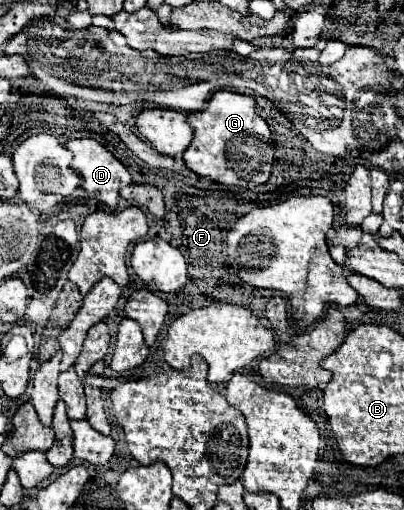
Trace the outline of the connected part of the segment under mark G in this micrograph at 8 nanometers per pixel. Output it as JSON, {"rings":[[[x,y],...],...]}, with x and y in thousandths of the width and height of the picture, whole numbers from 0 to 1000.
{"rings":[[[537,178],[512,214],[493,222],[468,222],[463,241],[478,249],[478,276],[453,300],[458,324],[493,347],[517,347],[522,355],[552,363],[597,363],[597,347],[666,351],[681,316],[681,276],[661,237],[631,218],[631,194],[616,186],[592,186],[577,178]]]}

